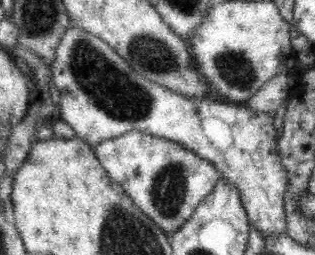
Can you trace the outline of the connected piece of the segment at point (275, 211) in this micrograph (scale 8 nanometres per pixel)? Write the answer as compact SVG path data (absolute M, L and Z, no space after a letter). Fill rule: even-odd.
M68 26L51 64L53 85L60 93L61 119L74 129L78 139L90 146L130 131L167 138L194 151L234 184L240 192L247 218L262 237L287 234L285 195L289 175L276 151L273 120L276 112L256 114L241 103L189 97L160 86L137 73L101 38Z

